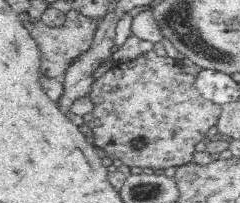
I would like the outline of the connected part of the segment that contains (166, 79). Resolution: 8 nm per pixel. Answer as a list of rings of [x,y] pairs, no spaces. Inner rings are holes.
[[[147,51],[140,54],[135,59],[128,60],[127,62],[115,61],[113,65],[105,70],[103,74],[97,76],[92,84],[91,92],[88,94],[89,100],[91,100],[93,108],[87,114],[83,114],[84,124],[95,132],[94,146],[101,148],[105,151],[106,155],[111,159],[123,160],[123,165],[127,167],[139,167],[141,169],[149,168],[152,170],[167,169],[169,167],[179,167],[186,163],[194,161],[194,155],[196,150],[195,146],[204,140],[204,135],[212,127],[214,128],[218,124],[219,115],[221,114],[221,105],[215,104],[210,100],[204,99],[198,88],[196,87],[196,78],[191,74],[185,72],[185,62],[183,60],[174,59],[168,56],[159,56],[154,51]]]

